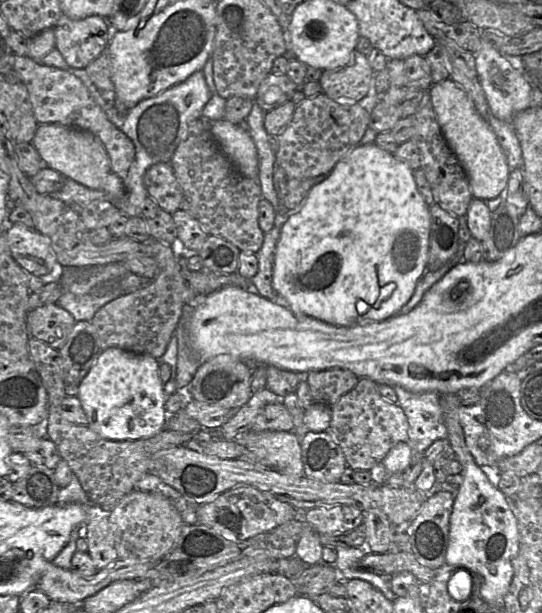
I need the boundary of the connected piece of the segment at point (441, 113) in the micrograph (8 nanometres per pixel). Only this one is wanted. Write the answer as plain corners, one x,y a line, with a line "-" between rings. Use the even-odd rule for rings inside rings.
451,78
432,84
430,102
443,137
464,168
473,199
467,211
467,226
471,236
482,241
491,225
491,212
483,200
498,197
508,186
510,167
490,125
477,111
472,98

